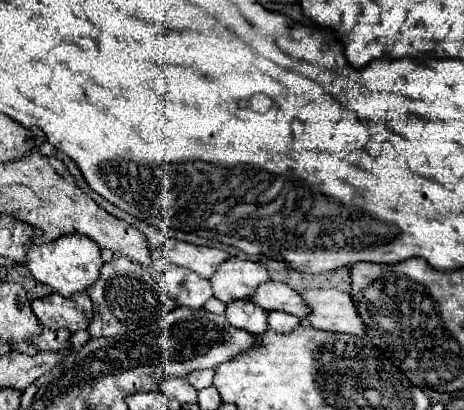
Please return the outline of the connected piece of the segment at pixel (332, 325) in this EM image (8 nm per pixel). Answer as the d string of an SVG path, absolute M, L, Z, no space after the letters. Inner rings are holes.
M303 289L301 297L311 309L311 313L303 319L303 325L321 331L363 335L361 319L357 319L349 293L337 289Z

